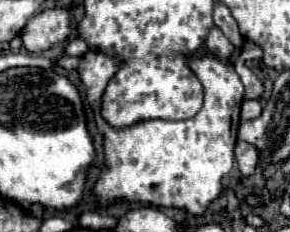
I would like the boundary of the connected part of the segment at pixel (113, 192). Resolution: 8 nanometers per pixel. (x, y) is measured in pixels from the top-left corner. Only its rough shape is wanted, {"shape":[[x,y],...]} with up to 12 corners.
{"shape":[[190,56],[204,106],[188,120],[102,118],[122,60],[78,64],[104,134],[102,206],[116,198],[202,214],[234,166],[244,86]]}

